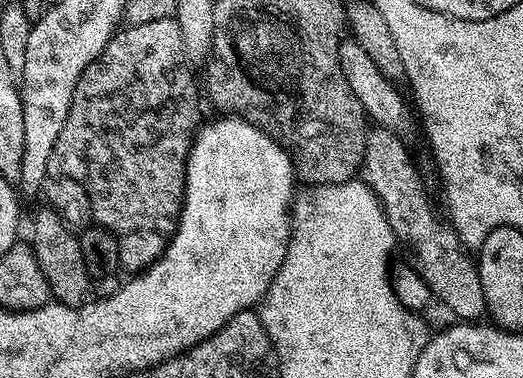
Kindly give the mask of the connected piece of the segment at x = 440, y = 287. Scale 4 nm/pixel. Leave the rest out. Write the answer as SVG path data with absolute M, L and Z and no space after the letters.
M376 126L369 129L366 140L366 152L364 153L364 164L362 167L363 181L376 193L376 198L380 202L380 207L384 209L386 220L390 224L392 234L397 243L408 253L406 262L416 270L418 276L425 281L431 297L437 302L440 301L452 314L457 314L460 320L476 320L481 313L485 313L484 293L480 283L480 274L476 270L476 262L473 255L464 249L460 243L460 237L456 235L455 228L451 221L443 220L436 215L436 206L432 203L432 198L428 195L428 190L424 187L424 182L420 179L420 170L416 167L416 162L412 159L412 154L408 151L409 143L403 138L390 132L386 128Z

